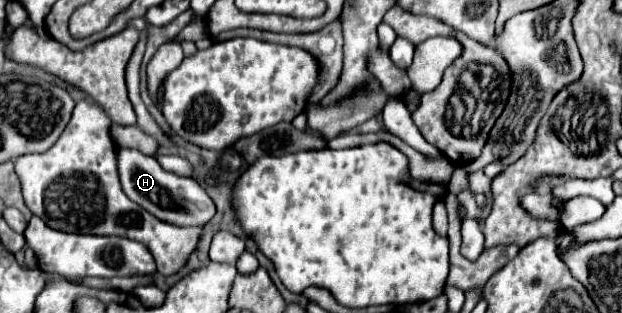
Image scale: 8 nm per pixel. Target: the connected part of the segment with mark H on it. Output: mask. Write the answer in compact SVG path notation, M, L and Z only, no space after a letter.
M118 147L118 171L124 193L138 205L142 205L156 219L166 223L174 223L178 227L204 227L214 215L214 201L206 195L206 191L190 177L180 177L160 167L156 157L144 155L138 149L122 149Z

